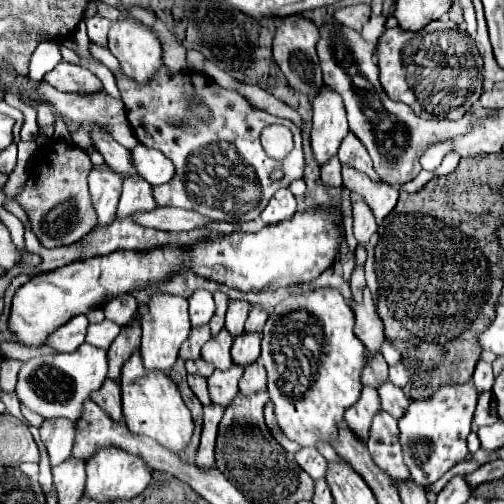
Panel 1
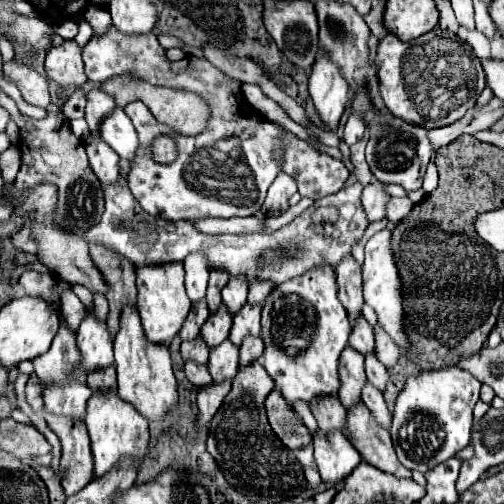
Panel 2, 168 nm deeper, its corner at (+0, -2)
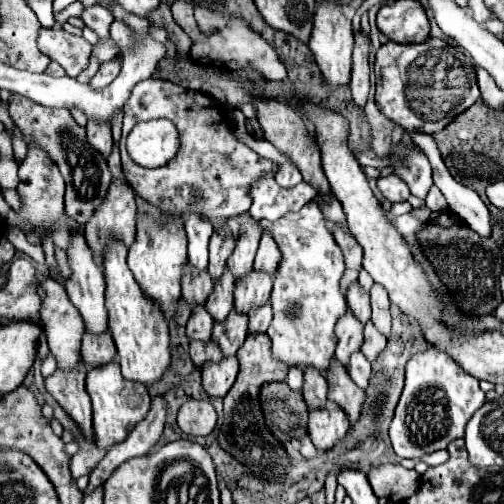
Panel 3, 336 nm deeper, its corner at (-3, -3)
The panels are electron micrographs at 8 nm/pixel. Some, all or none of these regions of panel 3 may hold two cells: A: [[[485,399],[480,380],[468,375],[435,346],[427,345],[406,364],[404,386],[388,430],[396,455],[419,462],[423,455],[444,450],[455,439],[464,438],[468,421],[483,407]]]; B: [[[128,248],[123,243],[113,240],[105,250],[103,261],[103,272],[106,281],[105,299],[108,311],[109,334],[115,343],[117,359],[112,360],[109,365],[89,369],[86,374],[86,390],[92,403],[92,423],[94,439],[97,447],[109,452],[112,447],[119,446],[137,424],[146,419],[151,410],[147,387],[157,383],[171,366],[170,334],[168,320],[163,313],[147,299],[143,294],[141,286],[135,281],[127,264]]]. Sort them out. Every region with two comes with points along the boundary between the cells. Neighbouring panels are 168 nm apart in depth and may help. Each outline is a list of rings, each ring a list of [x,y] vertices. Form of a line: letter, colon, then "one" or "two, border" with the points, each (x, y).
A: one
B: two, border (117, 359), (119, 370), (124, 378), (138, 381), (146, 387)

